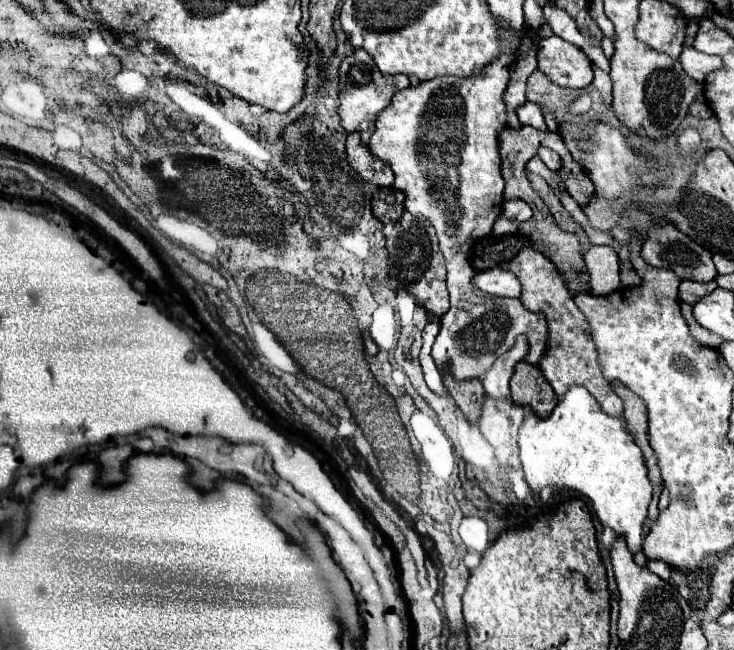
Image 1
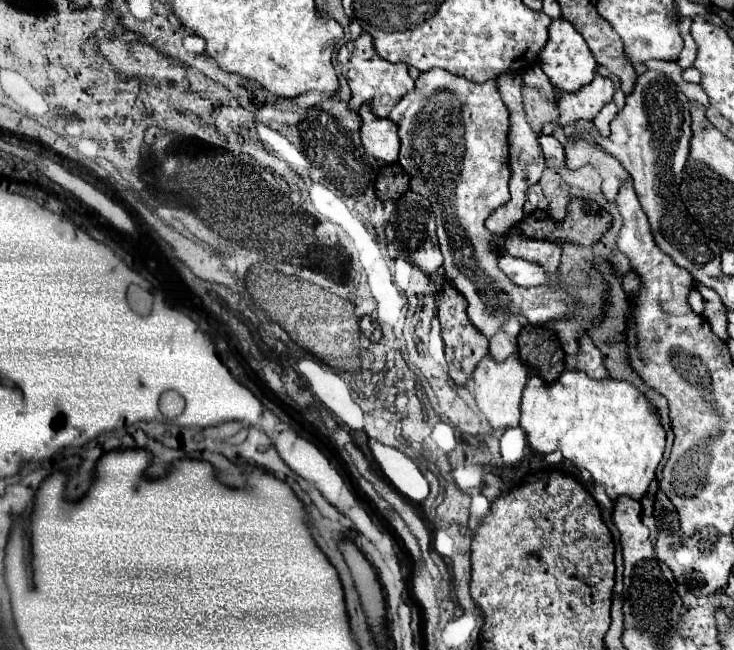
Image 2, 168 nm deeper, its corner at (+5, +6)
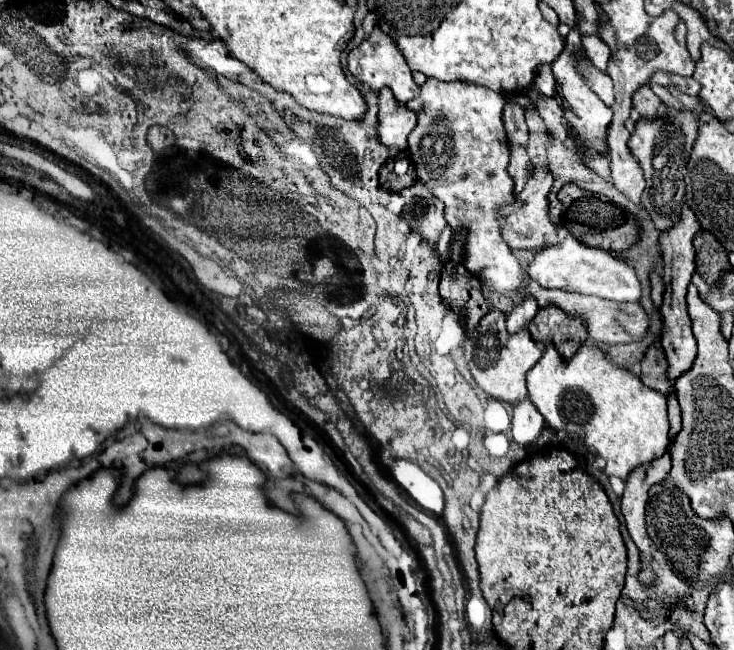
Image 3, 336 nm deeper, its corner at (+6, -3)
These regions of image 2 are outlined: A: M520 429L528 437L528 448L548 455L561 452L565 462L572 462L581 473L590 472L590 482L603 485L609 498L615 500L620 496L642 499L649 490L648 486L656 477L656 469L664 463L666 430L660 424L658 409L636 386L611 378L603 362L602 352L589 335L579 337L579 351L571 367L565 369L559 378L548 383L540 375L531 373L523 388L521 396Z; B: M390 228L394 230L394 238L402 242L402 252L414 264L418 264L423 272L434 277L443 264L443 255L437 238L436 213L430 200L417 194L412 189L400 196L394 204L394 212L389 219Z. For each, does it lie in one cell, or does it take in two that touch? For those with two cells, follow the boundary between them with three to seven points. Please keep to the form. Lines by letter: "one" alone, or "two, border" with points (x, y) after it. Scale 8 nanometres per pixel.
A: two, border (571, 367), (581, 369), (596, 379), (609, 375)
B: one

